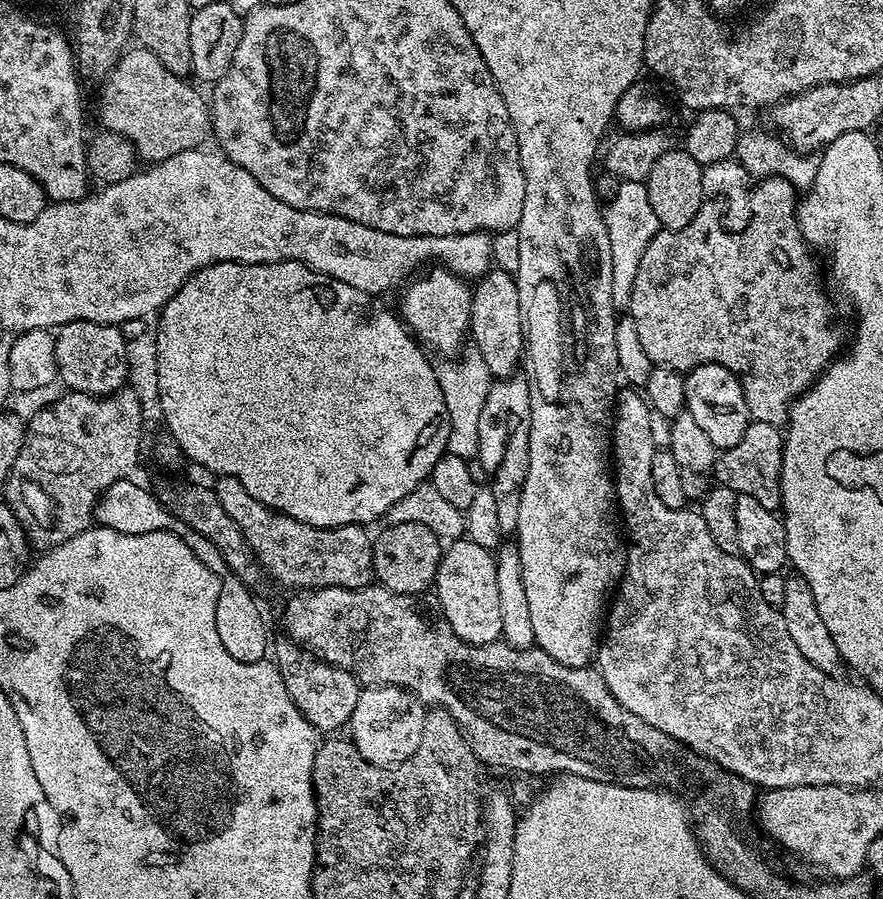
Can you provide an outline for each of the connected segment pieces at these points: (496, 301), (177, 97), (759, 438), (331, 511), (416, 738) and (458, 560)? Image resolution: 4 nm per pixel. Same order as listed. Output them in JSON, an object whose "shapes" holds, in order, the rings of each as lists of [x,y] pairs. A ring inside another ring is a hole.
{"shapes":[[[[493,267],[475,281],[470,314],[470,340],[474,351],[482,354],[482,362],[494,378],[507,378],[521,367],[526,352],[526,325],[524,312],[518,302],[518,286],[511,271]]],[[[132,46],[125,51],[124,55],[120,57],[119,62],[114,66],[114,70],[110,70],[110,74],[104,77],[100,88],[100,101],[97,102],[96,108],[100,111],[100,125],[101,129],[113,132],[114,134],[122,134],[133,146],[136,147],[136,155],[141,161],[147,162],[149,165],[160,164],[166,158],[174,158],[174,154],[182,154],[191,148],[200,148],[212,136],[212,114],[210,111],[209,101],[195,88],[195,83],[187,84],[189,81],[182,76],[175,76],[170,74],[170,70],[166,70],[166,66],[162,66],[162,62],[158,62],[158,58],[150,50],[146,50],[143,46]]],[[[752,420],[746,426],[746,434],[742,434],[742,442],[723,449],[716,457],[716,464],[712,467],[712,476],[716,484],[726,486],[734,490],[737,496],[749,496],[762,502],[766,510],[779,513],[782,505],[780,503],[780,479],[782,478],[782,458],[784,457],[785,433],[777,425],[770,422],[758,422]]],[[[279,260],[273,264],[222,262],[198,269],[158,313],[156,388],[160,391],[160,408],[164,411],[167,433],[187,459],[189,456],[194,463],[216,472],[217,477],[238,478],[258,502],[290,518],[298,518],[298,522],[319,528],[337,528],[347,524],[372,526],[375,520],[383,521],[394,502],[402,502],[410,490],[431,477],[434,462],[448,451],[450,438],[450,414],[446,414],[446,398],[433,361],[428,361],[429,353],[408,331],[403,319],[393,309],[392,313],[384,302],[362,290],[354,290],[354,286],[346,286],[346,282],[338,282],[338,278],[315,272],[297,260]]],[[[382,684],[379,686],[368,686],[361,691],[358,698],[358,706],[354,706],[354,714],[350,721],[350,739],[352,745],[370,762],[379,768],[393,768],[402,762],[406,762],[418,750],[418,742],[422,742],[422,722],[426,705],[419,700],[415,694],[407,688],[396,688],[393,684]]],[[[461,538],[443,549],[436,571],[434,593],[440,599],[439,611],[448,625],[467,644],[495,644],[502,637],[502,609],[498,607],[496,557],[474,541]]]]}

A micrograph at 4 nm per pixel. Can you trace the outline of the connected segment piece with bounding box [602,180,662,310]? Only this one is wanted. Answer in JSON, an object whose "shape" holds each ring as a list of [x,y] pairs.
{"shape":[[[620,181],[614,198],[610,198],[602,208],[606,222],[606,234],[610,234],[610,258],[613,281],[611,297],[618,310],[627,309],[631,305],[635,275],[642,254],[646,254],[646,246],[662,230],[647,193],[645,182]]]}

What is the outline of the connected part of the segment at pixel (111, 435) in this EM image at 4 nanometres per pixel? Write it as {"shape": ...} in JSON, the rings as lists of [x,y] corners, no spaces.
{"shape":[[[125,386],[112,396],[91,396],[71,390],[63,394],[30,420],[30,431],[2,489],[3,503],[18,518],[29,545],[40,548],[36,550],[62,546],[62,542],[70,542],[70,538],[93,527],[96,504],[102,493],[114,482],[129,479],[140,460],[144,412],[140,409],[140,396],[132,386]]]}

